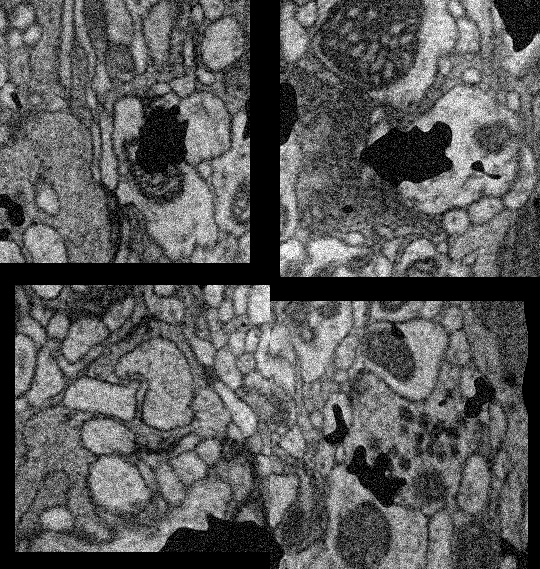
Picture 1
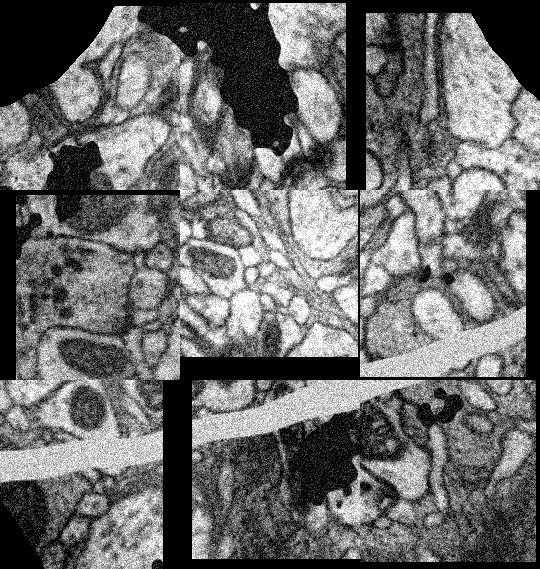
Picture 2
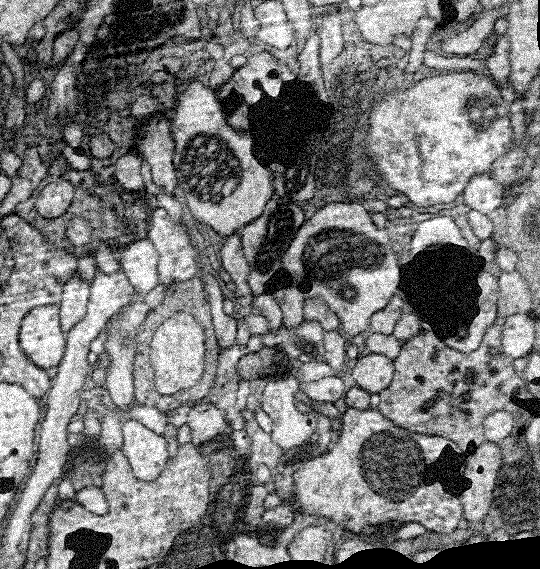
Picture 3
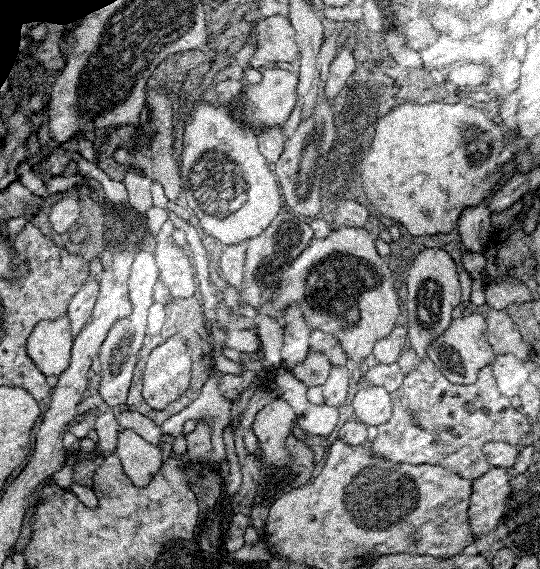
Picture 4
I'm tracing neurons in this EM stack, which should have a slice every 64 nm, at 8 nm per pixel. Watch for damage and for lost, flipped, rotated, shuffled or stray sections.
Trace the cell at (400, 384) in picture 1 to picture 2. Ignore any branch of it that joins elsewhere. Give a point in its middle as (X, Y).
(72, 362)

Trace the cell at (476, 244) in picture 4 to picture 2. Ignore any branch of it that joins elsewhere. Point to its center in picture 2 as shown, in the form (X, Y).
(90, 505)

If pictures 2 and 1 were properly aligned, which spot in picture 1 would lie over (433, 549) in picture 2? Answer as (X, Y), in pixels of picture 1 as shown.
(131, 52)

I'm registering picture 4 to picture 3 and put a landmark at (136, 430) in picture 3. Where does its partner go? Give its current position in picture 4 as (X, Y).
(129, 438)

